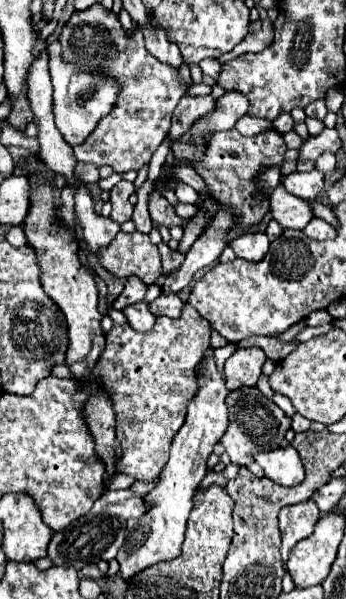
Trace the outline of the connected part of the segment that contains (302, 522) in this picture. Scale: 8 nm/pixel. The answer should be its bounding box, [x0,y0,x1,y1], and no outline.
[279,498,321,565]

